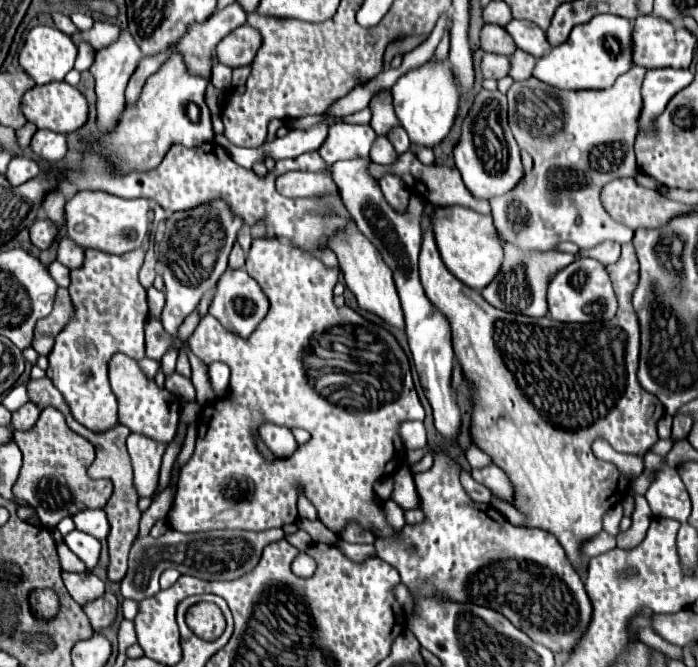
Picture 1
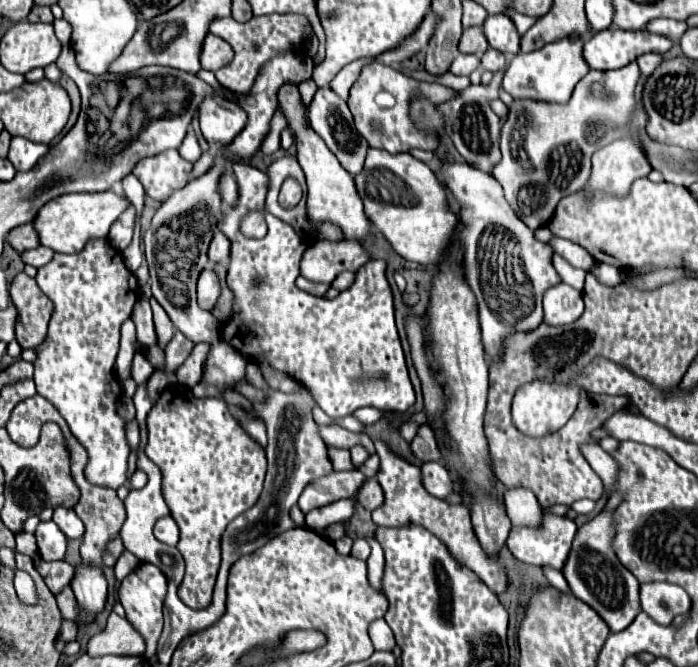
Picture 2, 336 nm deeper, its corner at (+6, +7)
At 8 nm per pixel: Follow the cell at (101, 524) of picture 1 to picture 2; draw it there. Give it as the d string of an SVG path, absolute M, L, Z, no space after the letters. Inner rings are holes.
M66 507L54 509L54 523L60 527L60 531L62 531L68 539L78 539L78 537L82 537L84 531L86 531L82 519L78 519L78 515L74 513L74 509L66 509Z

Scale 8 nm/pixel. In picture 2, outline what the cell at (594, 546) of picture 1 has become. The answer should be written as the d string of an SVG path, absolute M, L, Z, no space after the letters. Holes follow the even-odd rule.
M542 513L542 523L536 527L512 527L506 545L510 547L512 555L516 559L520 559L522 563L530 563L530 565L538 565L538 567L550 565L560 571L568 557L574 533L576 533L576 523L572 519L558 517L554 513Z

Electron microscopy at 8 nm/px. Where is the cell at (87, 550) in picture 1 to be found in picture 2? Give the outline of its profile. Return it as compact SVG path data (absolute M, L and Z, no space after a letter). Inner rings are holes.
M54 521L40 523L36 529L36 543L38 543L38 553L44 561L58 561L64 559L66 549L68 549L68 539L62 535L58 525Z

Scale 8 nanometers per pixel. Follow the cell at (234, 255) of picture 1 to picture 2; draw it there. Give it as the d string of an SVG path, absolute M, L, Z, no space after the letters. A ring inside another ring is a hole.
M216 233L212 243L210 243L210 249L208 249L208 257L212 263L218 263L218 265L228 265L230 261L230 241L222 235L222 233Z

